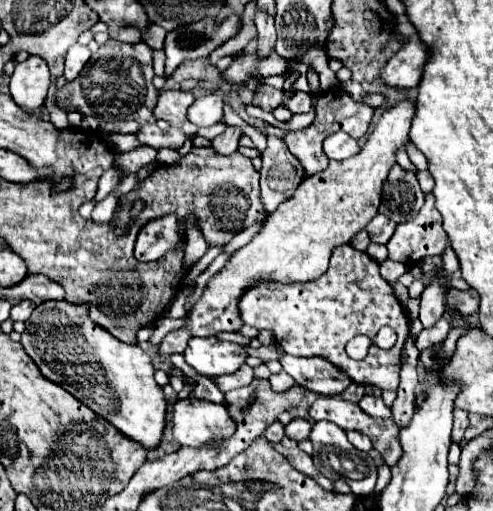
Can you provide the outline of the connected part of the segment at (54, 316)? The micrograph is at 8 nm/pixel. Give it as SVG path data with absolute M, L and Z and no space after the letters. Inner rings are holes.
M46 300L38 304L26 320L20 342L48 380L64 386L64 390L128 438L146 448L158 446L164 430L166 400L162 388L154 382L150 356L140 346L120 342L108 330L96 326L88 316L86 304L66 300Z

